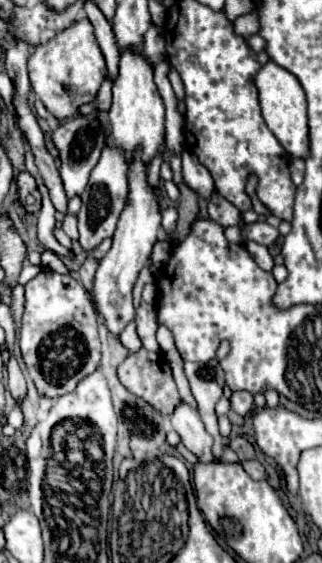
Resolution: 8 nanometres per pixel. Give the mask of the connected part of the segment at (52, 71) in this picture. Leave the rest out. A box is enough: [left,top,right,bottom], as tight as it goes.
[28,18,106,120]

